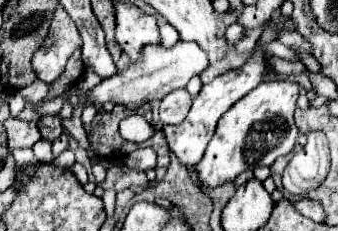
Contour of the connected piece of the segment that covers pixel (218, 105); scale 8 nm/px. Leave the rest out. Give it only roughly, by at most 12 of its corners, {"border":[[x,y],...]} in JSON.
{"border":[[257,51],[243,69],[203,85],[179,125],[165,125],[171,153],[193,167],[217,121],[269,71]]}

